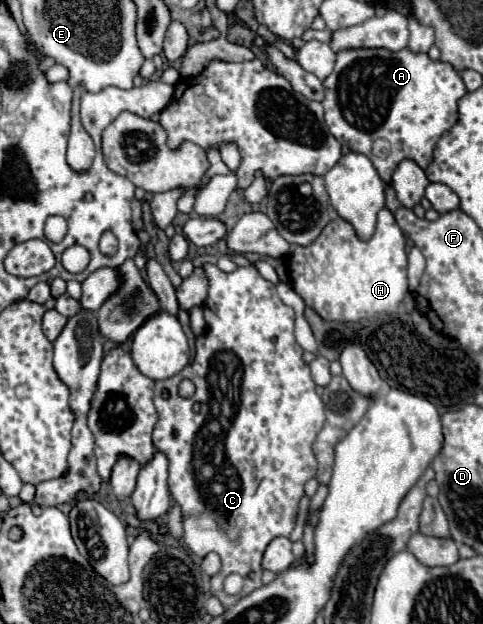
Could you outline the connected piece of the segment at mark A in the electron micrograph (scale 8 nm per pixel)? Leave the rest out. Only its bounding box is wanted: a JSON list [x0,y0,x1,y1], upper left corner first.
[323,48,467,186]

